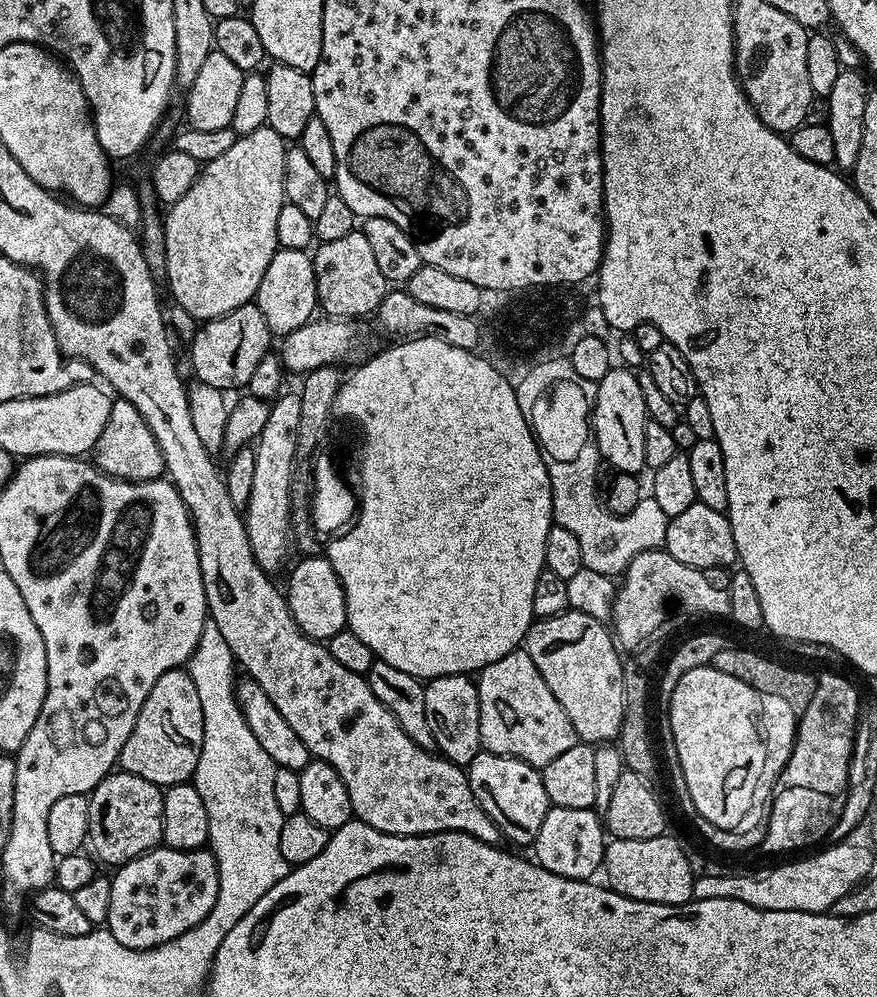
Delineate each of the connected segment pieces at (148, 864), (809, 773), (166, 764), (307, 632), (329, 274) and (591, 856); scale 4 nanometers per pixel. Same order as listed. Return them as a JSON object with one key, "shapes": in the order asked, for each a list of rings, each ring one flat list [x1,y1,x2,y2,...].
{"shapes":[[[157,846,119,865,111,873,110,914,106,930,122,946,142,950,162,946,198,926,214,910,218,898,216,855,207,847,174,850]],[[834,672,819,673,814,697,800,714,791,756,776,777,775,787,778,790,790,786,809,787,822,794,841,795,848,785,849,764,861,707,858,690,846,677]],[[172,668,168,675,163,676,159,684,154,686,154,690,150,694,146,694,146,702,144,703,144,711,142,715,136,719,136,730,130,734,130,738,126,742,126,746,122,746,120,751,119,767,123,771,130,774,138,774,138,778,146,778,146,782,154,782,161,786,170,784,186,784,195,777,196,767,198,766,198,758,202,754,202,738,204,737,204,723,202,722,202,710,198,702,198,686,192,684,192,679,187,676,181,669]],[[327,555,306,556,297,561,296,565,291,565,292,573,288,576,288,609,304,636,327,642,334,638,334,634,345,631,348,623,346,594,342,590,342,582,338,574,334,574,334,566,330,566]],[[363,230,346,234,335,242,317,243,311,257,316,279,316,302,319,311,325,317,353,322,359,321,361,319,359,316,371,317,390,291,390,282,382,274,382,269,374,258,370,241]],[[549,807,546,818,542,821,542,830,538,830,534,860,562,878,591,881,595,877,592,875,601,871,605,843,606,829,602,816,593,809,566,810]]]}

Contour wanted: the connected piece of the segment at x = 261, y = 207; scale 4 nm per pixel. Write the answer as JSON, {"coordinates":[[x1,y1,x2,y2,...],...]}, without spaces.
{"coordinates":[[267,126,254,130,245,136,237,136,234,146,230,146,230,150,226,150,226,154,214,158,214,162,203,165,200,170,200,176,194,182,194,186,190,186,190,190,186,192,186,198,178,198,178,202,174,202,164,216,164,241,166,242,166,277,168,276,168,288,172,291,174,299,180,303,180,308,184,312,189,312,196,319,196,322,205,320,213,320,222,314,230,314,230,310,234,310,238,306,249,303,255,297,258,286,262,282,262,274,266,274,266,266,270,266,270,258,274,258,274,254,278,250,276,243,276,235,278,234,278,210,282,210,282,206,286,203,284,198,284,153,286,151,286,142,279,136,273,128]]}

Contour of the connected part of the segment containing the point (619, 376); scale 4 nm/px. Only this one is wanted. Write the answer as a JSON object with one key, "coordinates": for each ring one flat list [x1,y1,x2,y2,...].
{"coordinates":[[614,366,595,385,590,419,592,421,592,432,596,435,596,449,600,451,603,463,609,464,609,469,633,474,640,474,645,471,646,422,649,418,646,410,646,398,642,398,642,386,638,386,638,375,633,369]]}

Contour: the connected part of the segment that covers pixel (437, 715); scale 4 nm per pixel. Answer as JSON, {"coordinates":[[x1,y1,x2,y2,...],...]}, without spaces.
{"coordinates":[[439,676,424,684,426,726,434,738,439,755,451,764,466,766,480,751,480,703,475,683,468,676]]}

